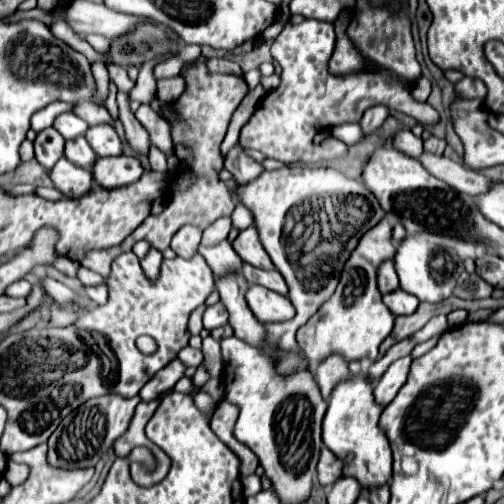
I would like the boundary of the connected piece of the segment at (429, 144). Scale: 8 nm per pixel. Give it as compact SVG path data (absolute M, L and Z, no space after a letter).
M430 137L430 139L426 139L426 141L424 141L424 151L426 151L426 153L442 155L442 153L444 153L444 147L446 147L446 141L436 139L436 137Z

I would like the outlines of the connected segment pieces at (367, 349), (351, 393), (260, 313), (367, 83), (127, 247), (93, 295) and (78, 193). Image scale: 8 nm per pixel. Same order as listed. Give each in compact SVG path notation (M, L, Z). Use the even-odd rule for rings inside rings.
M384 217L376 227L372 227L360 239L358 247L344 265L340 285L336 293L326 301L318 313L298 329L296 341L310 363L320 363L330 355L342 355L348 363L360 359L378 359L380 343L390 335L394 325L394 315L382 303L382 295L376 287L376 271L382 261L396 255L396 245L392 243L392 225Z
M366 375L350 377L336 385L330 395L328 411L322 423L322 439L326 447L342 461L342 477L354 477L362 489L374 489L388 483L392 473L392 451L382 429L378 429L382 407L376 405L372 383Z
M250 285L248 293L246 293L246 301L248 307L252 309L254 317L262 323L282 323L282 321L290 321L296 315L294 305L288 301L288 297L264 289L260 285Z
M304 19L302 23L286 23L280 35L274 39L270 53L272 59L282 67L282 83L276 91L268 93L264 101L258 105L258 109L252 113L250 121L240 131L240 145L244 149L258 149L270 159L278 159L282 163L312 163L312 151L314 151L314 135L322 129L330 129L344 123L358 123L368 107L374 105L386 105L388 109L406 113L414 117L420 125L436 124L440 117L438 112L427 102L416 101L410 93L408 83L402 77L396 77L394 73L388 73L382 69L380 73L352 73L346 77L336 77L328 73L328 59L334 47L334 27L326 21L318 19Z
M190 63L188 67L184 65L180 75L186 81L186 89L184 93L172 103L174 113L178 115L178 119L170 119L170 135L172 135L172 143L174 145L186 145L192 155L194 161L190 165L184 167L184 171L192 171L196 173L196 179L192 181L192 185L188 189L182 191L174 191L168 193L166 197L166 209L160 215L148 215L140 227L124 239L122 245L118 245L108 249L100 249L100 251L92 251L88 253L88 257L84 257L82 265L100 273L104 279L110 273L110 263L122 253L132 251L132 245L140 239L150 241L158 251L164 251L170 247L170 241L174 237L174 233L184 227L184 225L194 225L198 229L206 229L210 227L216 219L220 217L230 217L236 203L228 191L228 187L224 185L224 181L218 179L218 173L222 169L222 153L220 153L220 145L224 141L230 117L234 111L224 111L224 75L220 73L210 73L206 63Z
M100 283L100 285L96 285L96 287L88 287L86 293L88 293L88 297L90 297L92 301L96 301L98 305L104 305L104 303L108 301L108 285L106 285L106 283Z
M64 157L48 171L48 175L50 175L54 187L70 199L82 197L92 187L92 173L88 169L80 169L76 165L72 165Z

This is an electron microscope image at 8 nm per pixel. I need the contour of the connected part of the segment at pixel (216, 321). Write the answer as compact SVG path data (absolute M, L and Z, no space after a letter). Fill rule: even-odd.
M220 301L206 309L206 313L204 313L204 329L212 331L212 329L222 327L226 323L228 323L228 311L226 311L226 307Z

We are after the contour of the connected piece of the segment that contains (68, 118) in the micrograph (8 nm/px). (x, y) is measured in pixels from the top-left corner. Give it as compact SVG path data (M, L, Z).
M72 111L68 113L60 113L56 119L54 119L54 125L52 125L64 139L72 139L72 137L80 137L88 131L88 123L82 121L80 117L76 117Z

